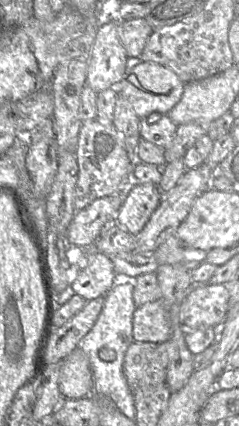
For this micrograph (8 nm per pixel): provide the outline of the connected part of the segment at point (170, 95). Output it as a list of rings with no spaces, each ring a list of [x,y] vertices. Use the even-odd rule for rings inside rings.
[[[143,61],[126,71],[116,89],[142,119],[153,112],[166,115],[180,101],[184,86],[172,70],[156,62]]]

